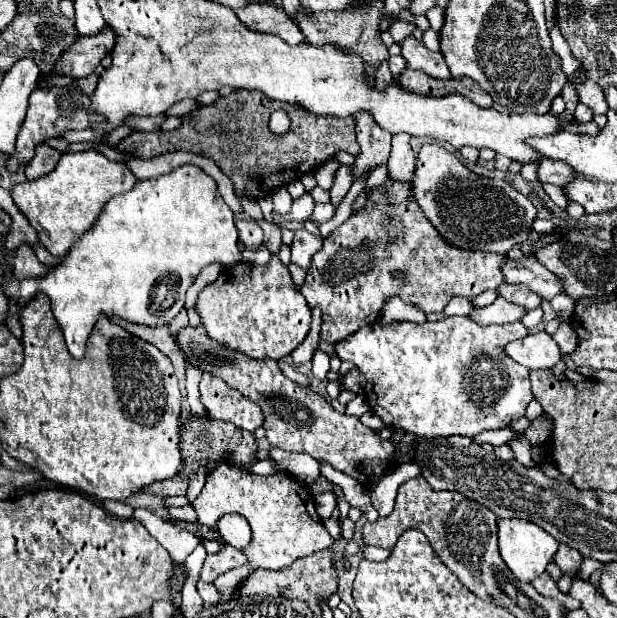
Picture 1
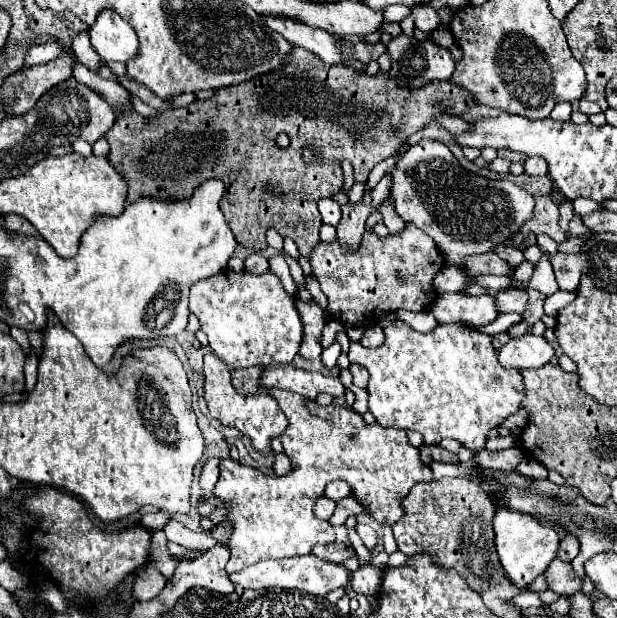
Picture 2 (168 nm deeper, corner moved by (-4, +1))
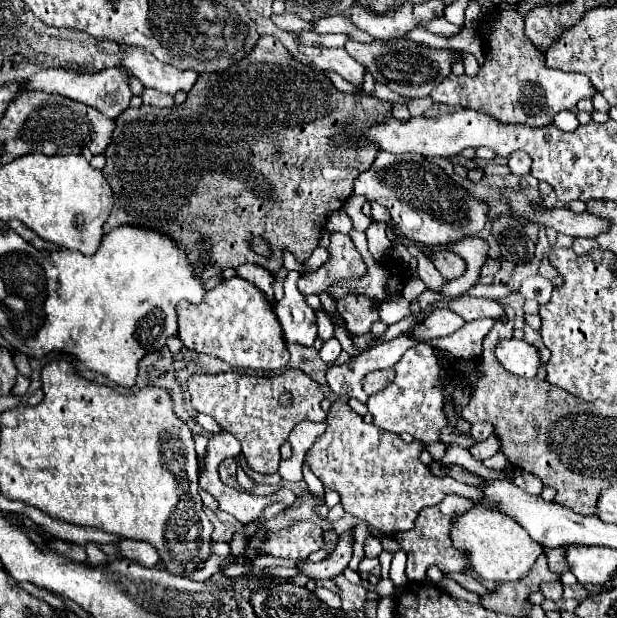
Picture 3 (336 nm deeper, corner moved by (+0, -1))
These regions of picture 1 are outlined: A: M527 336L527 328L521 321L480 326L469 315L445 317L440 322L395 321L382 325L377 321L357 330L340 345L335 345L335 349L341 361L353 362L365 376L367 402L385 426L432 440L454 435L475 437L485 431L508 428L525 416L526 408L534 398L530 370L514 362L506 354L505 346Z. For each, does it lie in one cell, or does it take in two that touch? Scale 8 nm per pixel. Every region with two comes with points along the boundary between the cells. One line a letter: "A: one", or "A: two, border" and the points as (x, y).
A: one

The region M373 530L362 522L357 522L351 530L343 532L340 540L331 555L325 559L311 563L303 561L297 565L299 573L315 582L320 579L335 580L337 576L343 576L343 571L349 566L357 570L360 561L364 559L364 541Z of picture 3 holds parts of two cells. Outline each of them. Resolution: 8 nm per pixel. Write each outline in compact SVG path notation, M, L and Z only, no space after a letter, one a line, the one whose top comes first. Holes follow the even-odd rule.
M357 522L354 528L351 529L352 542L352 556L348 563L348 566L352 570L357 570L360 561L364 559L364 541L369 534L372 534L373 530L362 522Z
M351 530L343 532L340 540L331 555L325 559L311 563L311 561L303 561L297 565L299 573L308 577L310 581L315 582L320 579L335 580L337 576L343 576L343 571L347 569L348 563L352 556Z

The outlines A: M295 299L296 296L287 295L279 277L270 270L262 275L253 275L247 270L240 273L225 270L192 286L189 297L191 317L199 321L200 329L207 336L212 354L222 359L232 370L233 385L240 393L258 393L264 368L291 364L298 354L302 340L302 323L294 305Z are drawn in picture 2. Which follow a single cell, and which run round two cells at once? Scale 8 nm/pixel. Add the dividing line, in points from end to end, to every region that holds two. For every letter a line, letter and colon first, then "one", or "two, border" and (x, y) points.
A: two, border (264, 367), (252, 365), (232, 370)

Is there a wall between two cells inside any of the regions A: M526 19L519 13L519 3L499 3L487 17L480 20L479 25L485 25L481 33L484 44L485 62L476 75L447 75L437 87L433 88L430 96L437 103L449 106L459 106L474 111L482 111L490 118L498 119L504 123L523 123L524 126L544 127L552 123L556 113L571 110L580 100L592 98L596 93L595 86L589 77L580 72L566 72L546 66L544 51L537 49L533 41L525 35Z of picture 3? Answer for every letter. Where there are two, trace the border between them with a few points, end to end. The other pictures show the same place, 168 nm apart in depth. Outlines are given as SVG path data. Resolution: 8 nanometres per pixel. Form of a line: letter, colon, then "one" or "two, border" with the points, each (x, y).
A: one

